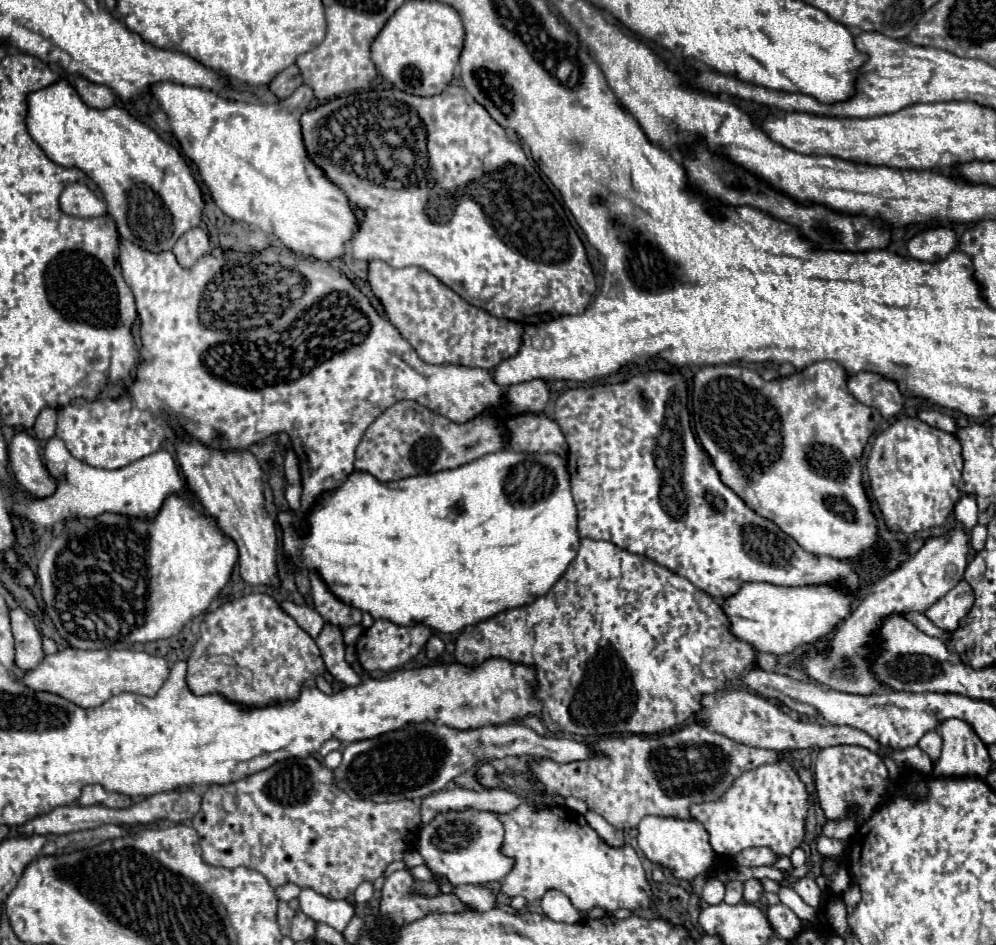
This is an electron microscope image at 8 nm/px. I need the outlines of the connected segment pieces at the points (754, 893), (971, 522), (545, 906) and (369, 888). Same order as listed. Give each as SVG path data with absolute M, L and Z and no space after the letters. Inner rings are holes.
M750 878L744 882L744 900L746 902L758 902L760 896L762 896L764 888L762 888L762 882L756 880L756 878Z
M962 496L954 508L956 520L964 524L964 528L974 528L976 526L976 516L978 516L978 508L976 508L976 500L972 496Z
M548 890L544 896L542 896L542 902L540 902L544 914L554 920L554 922L564 922L564 924L574 924L574 922L580 922L582 920L582 914L580 910L576 910L572 906L572 902L558 890Z
M362 882L354 892L355 903L367 903L375 892L374 886L370 882Z

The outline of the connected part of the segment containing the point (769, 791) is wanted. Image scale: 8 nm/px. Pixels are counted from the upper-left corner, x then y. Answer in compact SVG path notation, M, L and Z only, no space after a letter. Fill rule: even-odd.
M780 760L744 772L718 800L692 804L690 818L704 824L710 834L710 844L720 856L734 858L738 852L752 846L768 846L778 856L790 856L792 850L802 844L806 808L806 786L800 782L794 768L788 762Z

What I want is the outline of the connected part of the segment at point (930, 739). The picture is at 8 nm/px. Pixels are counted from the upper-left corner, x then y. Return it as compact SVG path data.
M928 732L928 734L924 734L918 744L920 744L920 748L932 758L932 762L936 764L938 758L940 758L940 752L942 752L942 738L938 736L938 732Z

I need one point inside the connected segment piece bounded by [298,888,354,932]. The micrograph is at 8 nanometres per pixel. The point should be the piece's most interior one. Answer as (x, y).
(337, 913)

